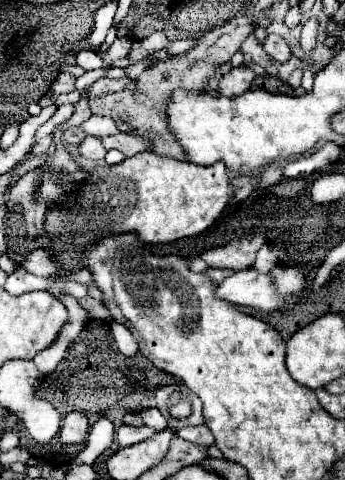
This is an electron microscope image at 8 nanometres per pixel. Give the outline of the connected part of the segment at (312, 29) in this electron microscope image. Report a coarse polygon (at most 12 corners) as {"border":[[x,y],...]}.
{"border":[[308,18],[302,28],[302,48],[310,54],[316,48],[320,22]]}

